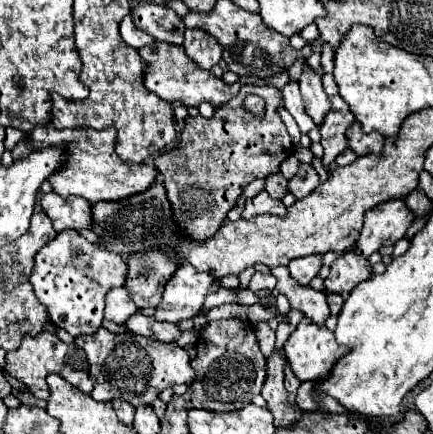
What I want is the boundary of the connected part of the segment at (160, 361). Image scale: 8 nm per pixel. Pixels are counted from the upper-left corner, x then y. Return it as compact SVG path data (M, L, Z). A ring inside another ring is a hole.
M100 327L92 335L76 337L76 345L82 347L90 363L90 379L94 381L92 397L96 401L122 399L138 405L152 405L152 401L162 393L162 389L176 383L190 385L194 381L194 369L190 367L190 357L186 349L176 343L160 343L134 333L110 333Z

